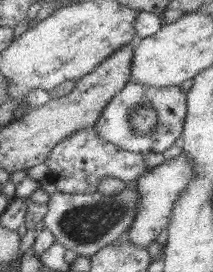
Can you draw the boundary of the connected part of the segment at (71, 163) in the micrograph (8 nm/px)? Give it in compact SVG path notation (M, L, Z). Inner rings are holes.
M95 126L81 128L75 133L62 139L44 161L49 168L45 177L49 182L56 185L56 189L63 193L95 193L100 181L105 177L113 177L121 181L137 181L150 169L145 162L147 155L122 150L109 140L102 138L96 131Z

